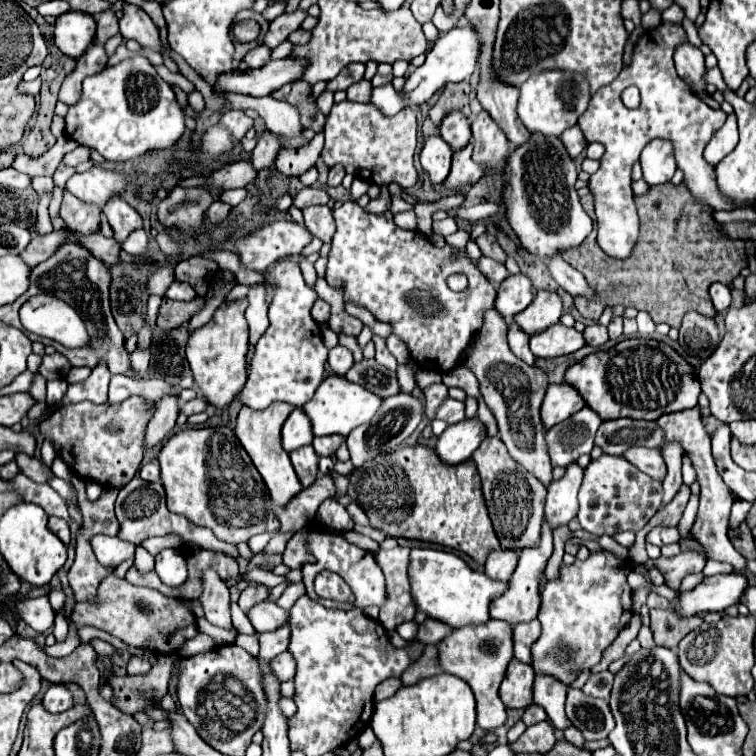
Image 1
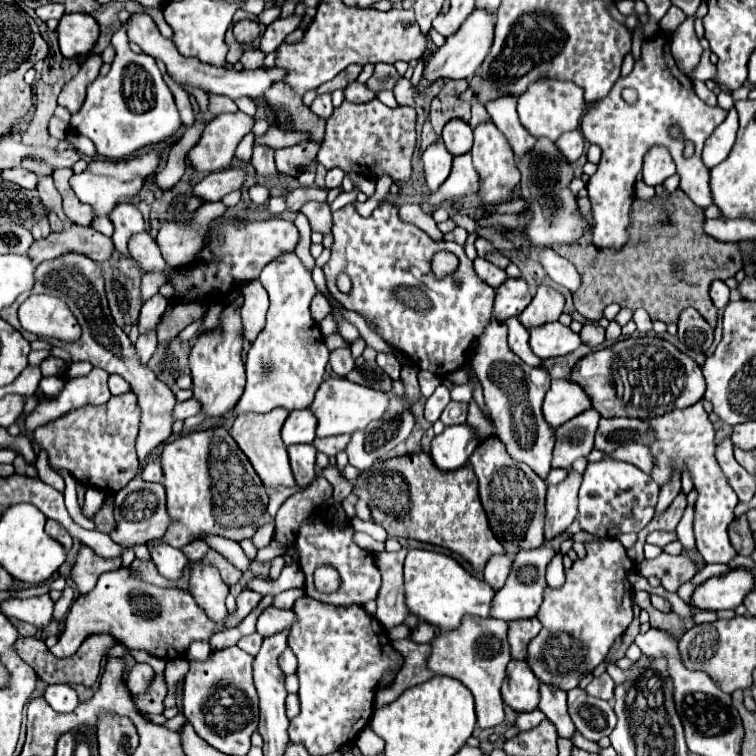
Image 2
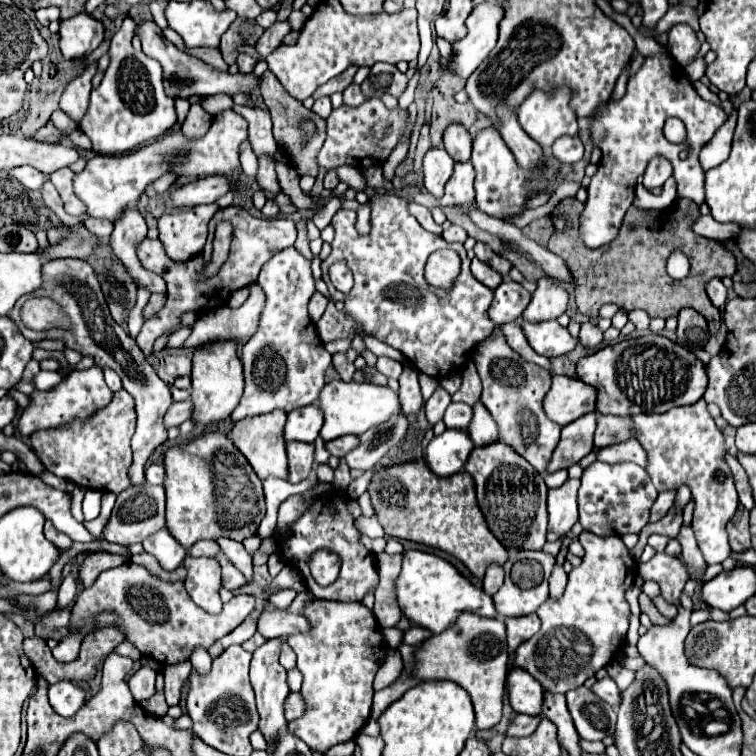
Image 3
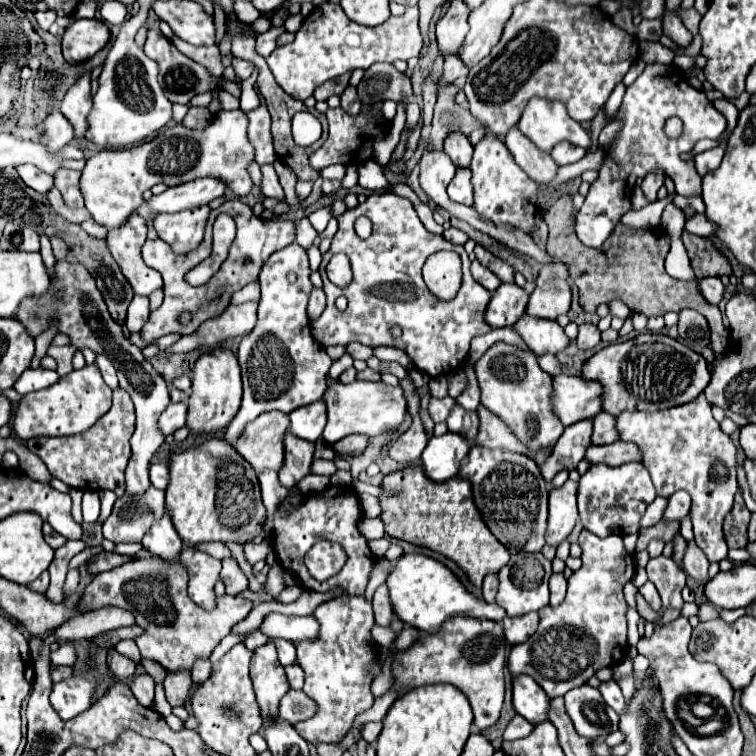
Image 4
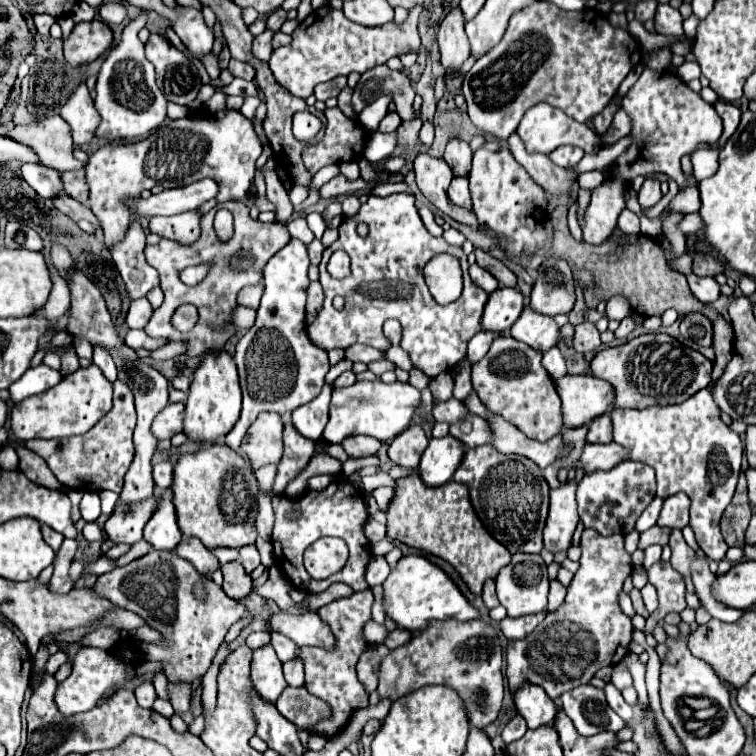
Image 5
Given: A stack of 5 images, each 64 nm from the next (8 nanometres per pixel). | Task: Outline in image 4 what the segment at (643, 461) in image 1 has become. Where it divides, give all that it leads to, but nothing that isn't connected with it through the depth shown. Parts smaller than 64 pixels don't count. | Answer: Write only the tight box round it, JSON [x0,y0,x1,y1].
[586,442,640,466]

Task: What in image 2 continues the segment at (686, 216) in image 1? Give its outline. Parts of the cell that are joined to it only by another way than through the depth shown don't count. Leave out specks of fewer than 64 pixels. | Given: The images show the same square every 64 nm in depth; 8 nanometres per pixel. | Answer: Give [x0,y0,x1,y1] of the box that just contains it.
[552,190,742,328]

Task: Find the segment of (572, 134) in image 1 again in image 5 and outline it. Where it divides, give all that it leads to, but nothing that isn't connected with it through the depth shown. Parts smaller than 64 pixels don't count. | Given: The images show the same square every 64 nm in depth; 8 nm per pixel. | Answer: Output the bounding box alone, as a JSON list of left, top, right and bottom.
[550,146,584,168]

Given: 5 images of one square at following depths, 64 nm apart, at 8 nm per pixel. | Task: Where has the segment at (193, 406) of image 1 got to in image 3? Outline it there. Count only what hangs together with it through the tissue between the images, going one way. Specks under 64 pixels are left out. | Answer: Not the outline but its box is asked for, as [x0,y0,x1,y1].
[164,402,192,428]

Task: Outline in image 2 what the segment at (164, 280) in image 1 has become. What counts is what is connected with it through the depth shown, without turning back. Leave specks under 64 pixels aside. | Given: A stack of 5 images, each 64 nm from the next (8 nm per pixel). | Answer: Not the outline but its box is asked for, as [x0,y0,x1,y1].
[140,274,166,302]

